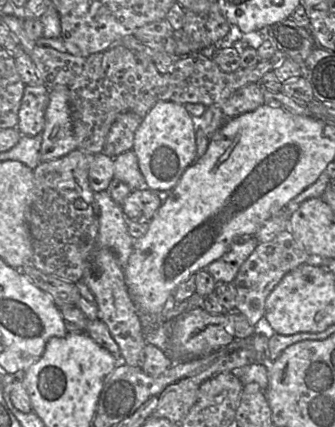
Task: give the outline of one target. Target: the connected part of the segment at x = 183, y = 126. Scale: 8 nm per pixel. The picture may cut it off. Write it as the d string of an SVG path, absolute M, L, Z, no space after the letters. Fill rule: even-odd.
M158 101L135 131L132 150L138 159L147 188L154 192L171 191L187 167L196 160L196 124L184 104Z

